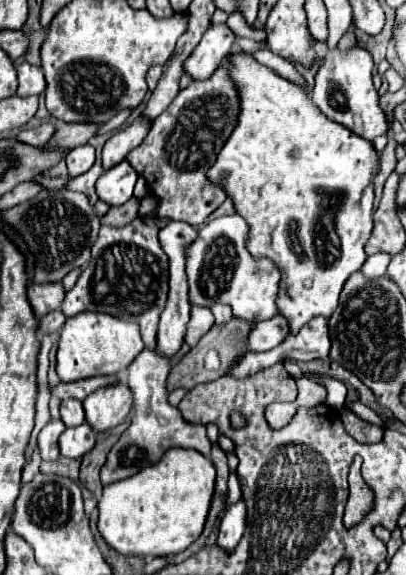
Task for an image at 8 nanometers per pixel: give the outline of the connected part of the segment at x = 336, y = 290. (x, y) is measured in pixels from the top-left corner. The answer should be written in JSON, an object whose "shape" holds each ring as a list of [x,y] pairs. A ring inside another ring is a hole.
{"shape":[[[236,54],[232,58],[234,62],[234,68],[232,68],[232,80],[236,82],[236,86],[240,86],[240,98],[242,98],[242,110],[240,110],[240,116],[238,116],[238,124],[236,124],[236,130],[232,132],[232,136],[228,138],[228,142],[224,144],[224,148],[220,150],[218,154],[218,160],[216,164],[208,170],[208,178],[210,182],[214,184],[220,184],[228,196],[234,198],[234,206],[236,206],[236,212],[240,216],[246,218],[248,226],[250,226],[250,240],[248,240],[248,250],[252,256],[260,258],[260,256],[268,256],[272,258],[280,272],[282,272],[282,280],[280,280],[280,292],[278,292],[278,310],[280,314],[284,314],[290,322],[290,330],[292,334],[296,334],[306,322],[310,322],[314,316],[326,316],[330,318],[330,314],[336,310],[338,306],[338,296],[340,296],[340,290],[344,288],[344,282],[356,272],[362,268],[364,260],[366,260],[366,252],[364,252],[364,246],[372,234],[372,216],[374,216],[374,178],[378,176],[380,172],[380,152],[376,152],[376,148],[372,146],[372,142],[352,134],[348,128],[328,120],[320,108],[312,102],[312,98],[300,88],[296,86],[294,82],[278,76],[274,70],[270,70],[268,66],[260,64],[254,60],[254,56],[250,54]]]}

